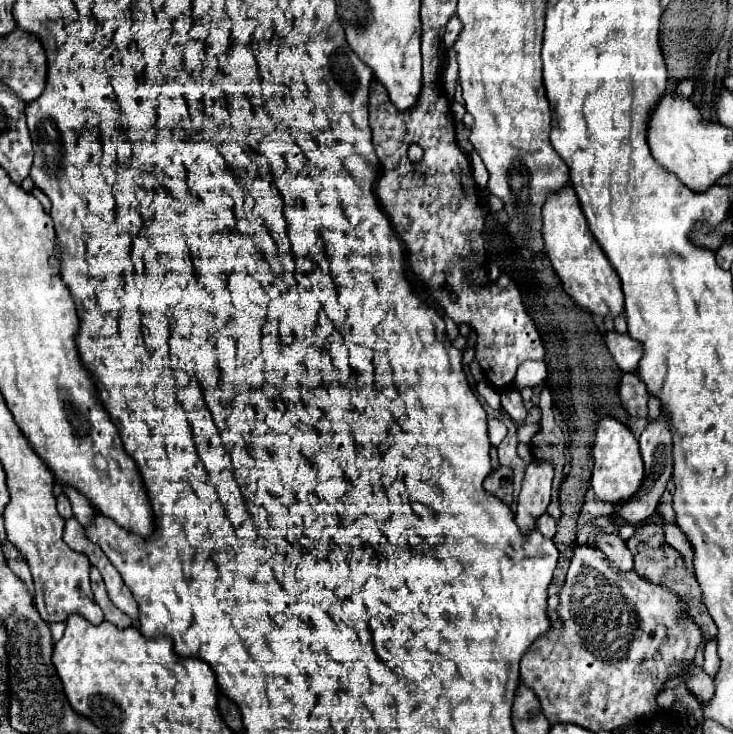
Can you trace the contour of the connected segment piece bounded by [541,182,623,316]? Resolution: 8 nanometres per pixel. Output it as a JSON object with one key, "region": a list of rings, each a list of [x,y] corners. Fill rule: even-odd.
{"region":[[[567,182],[561,192],[551,192],[541,208],[541,234],[545,242],[545,252],[553,264],[553,270],[561,278],[563,290],[585,310],[597,316],[621,316],[623,314],[623,290],[617,272],[605,258],[605,252],[597,246],[587,220],[577,202],[577,194]]]}

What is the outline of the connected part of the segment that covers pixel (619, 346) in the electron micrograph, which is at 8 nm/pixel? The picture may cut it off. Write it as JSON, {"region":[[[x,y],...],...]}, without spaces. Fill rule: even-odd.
{"region":[[[609,330],[609,332],[605,332],[605,346],[623,372],[637,370],[637,364],[643,358],[643,348],[639,342],[635,342],[627,334],[619,334],[617,330]]]}

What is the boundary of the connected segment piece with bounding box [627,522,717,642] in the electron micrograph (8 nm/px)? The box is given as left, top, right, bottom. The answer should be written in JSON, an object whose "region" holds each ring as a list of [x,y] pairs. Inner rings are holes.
{"region":[[[645,524],[645,526],[637,526],[635,534],[627,540],[627,548],[633,552],[635,556],[635,572],[643,578],[647,578],[653,584],[661,584],[665,588],[669,588],[673,594],[677,594],[683,602],[685,602],[685,612],[689,614],[689,618],[693,618],[697,622],[697,626],[701,628],[701,636],[703,640],[715,640],[717,638],[717,626],[713,622],[713,618],[709,616],[703,600],[701,600],[701,590],[699,584],[695,582],[695,578],[687,572],[685,564],[683,564],[683,556],[671,548],[665,538],[663,538],[663,530],[659,524]]]}

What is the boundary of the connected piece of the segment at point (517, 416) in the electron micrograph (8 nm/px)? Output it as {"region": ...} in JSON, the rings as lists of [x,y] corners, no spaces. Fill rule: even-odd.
{"region":[[[503,392],[503,400],[501,400],[501,408],[515,420],[515,422],[523,422],[527,416],[525,410],[525,402],[521,398],[519,392]]]}

